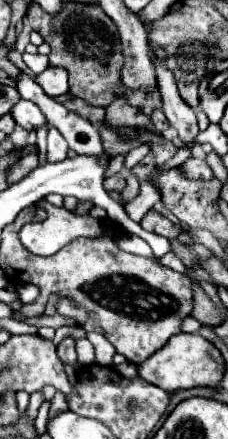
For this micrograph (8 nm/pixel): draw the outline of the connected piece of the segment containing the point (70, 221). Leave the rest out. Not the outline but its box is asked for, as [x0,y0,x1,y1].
[20,201,102,255]

